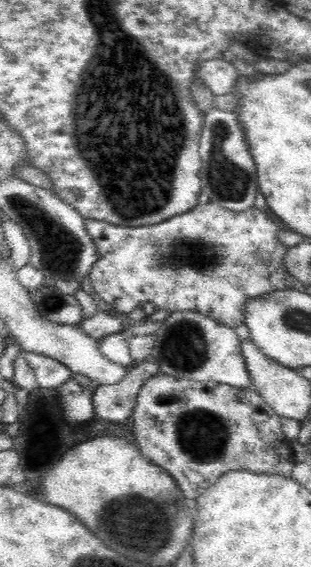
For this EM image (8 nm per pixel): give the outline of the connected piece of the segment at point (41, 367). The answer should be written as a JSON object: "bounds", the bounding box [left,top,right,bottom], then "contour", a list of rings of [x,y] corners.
{"bounds":[28,353,73,389],"contour":[[[28,353],[28,365],[34,369],[39,386],[55,389],[66,384],[72,378],[73,372],[60,361],[42,354]]]}

